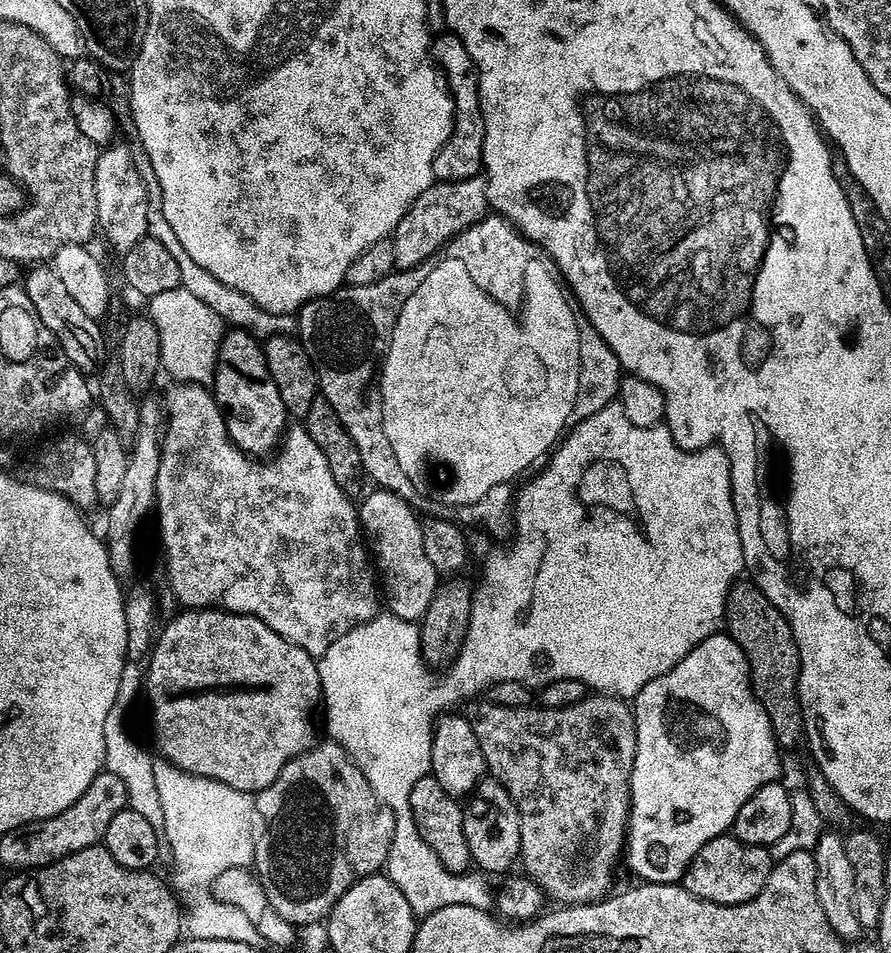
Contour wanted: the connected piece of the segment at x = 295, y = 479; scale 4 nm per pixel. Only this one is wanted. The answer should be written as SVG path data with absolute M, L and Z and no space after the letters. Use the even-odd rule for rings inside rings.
M176 382L172 386L168 392L168 400L166 399L166 427L160 446L154 516L157 521L160 519L160 544L164 547L164 568L168 571L168 584L172 587L173 594L188 610L223 610L237 612L243 616L257 616L259 620L266 622L266 626L270 626L270 630L294 642L294 646L306 650L314 658L323 658L326 650L330 650L330 646L338 642L338 638L347 636L348 632L357 628L359 624L377 619L378 609L382 604L378 595L378 576L362 535L357 505L342 490L338 490L338 482L334 482L334 474L330 474L330 466L326 466L326 457L323 456L322 450L318 450L314 438L310 438L303 423L293 423L285 431L275 455L263 462L257 462L242 450L238 450L238 446L230 438L224 415L220 413L220 407L216 404L215 395L205 385Z

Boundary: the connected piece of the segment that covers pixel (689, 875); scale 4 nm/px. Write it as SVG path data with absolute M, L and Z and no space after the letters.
M731 834L714 836L692 854L692 861L684 872L682 883L690 895L703 900L715 904L741 904L753 900L762 886L766 886L766 878L770 878L773 863L768 848L744 844Z

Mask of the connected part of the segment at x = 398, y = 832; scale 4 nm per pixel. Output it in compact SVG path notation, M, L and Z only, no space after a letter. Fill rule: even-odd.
M395 808L394 838L390 842L390 854L386 865L389 880L406 894L406 902L410 902L412 913L417 918L434 914L434 910L442 910L442 906L474 906L485 910L494 904L494 888L488 885L489 877L484 874L461 874L446 870L442 862L438 862L438 854L422 842L422 834L418 834L418 826L414 826L414 814L408 820L400 820L400 808Z

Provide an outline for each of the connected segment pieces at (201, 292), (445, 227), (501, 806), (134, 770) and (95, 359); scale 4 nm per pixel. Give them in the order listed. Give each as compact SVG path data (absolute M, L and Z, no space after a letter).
M138 142L129 145L131 156L134 158L134 166L137 167L138 174L142 175L143 184L147 188L148 206L147 206L147 228L148 235L154 237L162 246L166 247L174 257L174 262L178 265L180 285L186 291L190 292L193 296L197 297L203 304L208 306L212 313L218 316L226 324L232 325L235 328L243 328L259 340L265 340L272 336L295 335L299 331L299 319L293 314L274 315L272 312L264 311L261 307L257 306L252 299L246 298L240 291L234 290L232 287L226 287L218 278L214 278L209 271L202 269L198 266L190 254L182 247L182 242L179 241L174 235L174 230L171 229L169 222L166 221L165 215L162 214L162 190L158 184L158 178L155 177L154 166L150 163L149 155L146 150Z
M483 175L451 182L433 182L408 208L408 213L392 232L390 239L397 269L418 267L431 259L463 228L477 224L489 215L487 185L488 181Z
M485 778L467 797L464 809L466 846L470 846L472 863L481 873L504 872L512 863L520 860L520 819L518 810L500 783Z
M125 661L122 668L121 681L118 682L118 693L110 714L104 723L104 739L102 741L102 762L105 771L115 774L125 783L127 788L128 807L137 811L142 818L149 820L154 832L163 835L165 819L162 815L161 798L158 793L156 778L156 760L140 744L134 726L130 720L138 696L143 691L143 665L139 662Z
M32 266L23 273L22 287L38 310L38 318L42 318L42 326L54 334L56 341L62 346L66 358L70 358L72 365L82 373L99 373L105 367L104 340L100 337L100 324L90 318L90 314L82 311L82 306L74 302L72 295L67 292L62 278L51 266Z

